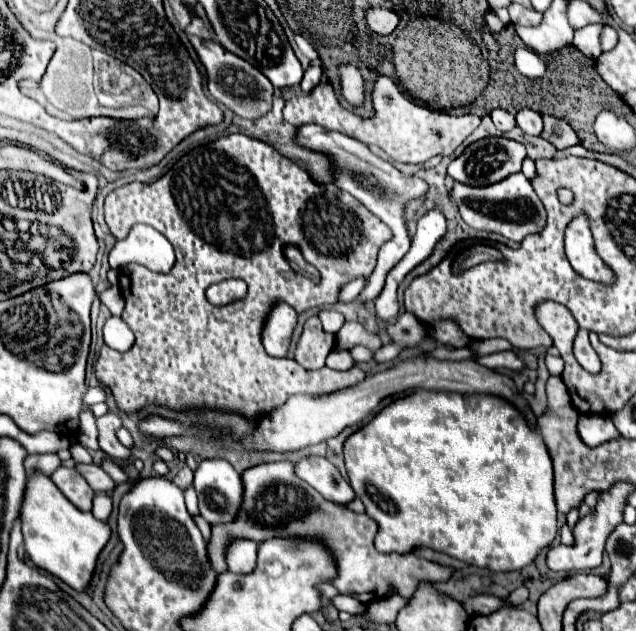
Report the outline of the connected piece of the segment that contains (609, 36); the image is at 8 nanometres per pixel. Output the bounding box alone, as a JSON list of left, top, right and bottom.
[601,26,618,52]

